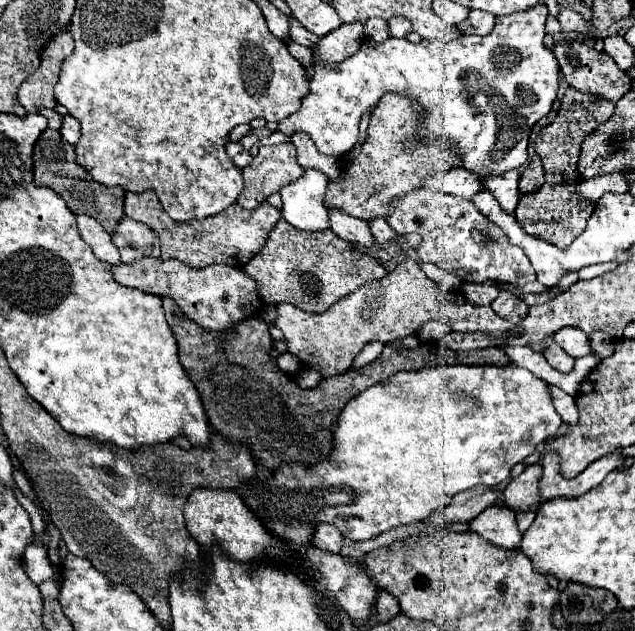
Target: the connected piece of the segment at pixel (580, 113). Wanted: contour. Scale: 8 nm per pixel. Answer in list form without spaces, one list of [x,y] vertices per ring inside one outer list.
[[[568,88],[564,92],[564,98],[560,102],[560,110],[554,118],[552,124],[544,126],[538,132],[538,138],[534,142],[534,152],[540,156],[544,172],[546,172],[546,182],[542,184],[540,190],[534,194],[526,194],[520,198],[518,208],[516,208],[516,220],[526,230],[526,234],[542,238],[558,248],[570,246],[586,228],[586,222],[594,210],[592,202],[578,200],[574,196],[574,186],[578,184],[578,154],[580,154],[580,144],[582,138],[590,132],[594,132],[602,122],[610,118],[614,112],[614,104],[610,102],[590,102],[590,94],[582,94],[574,88]]]

